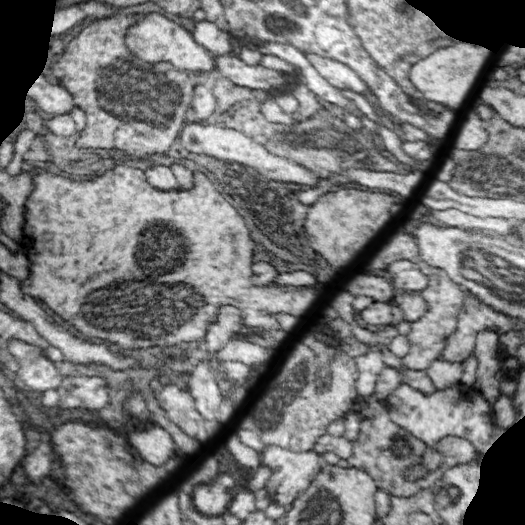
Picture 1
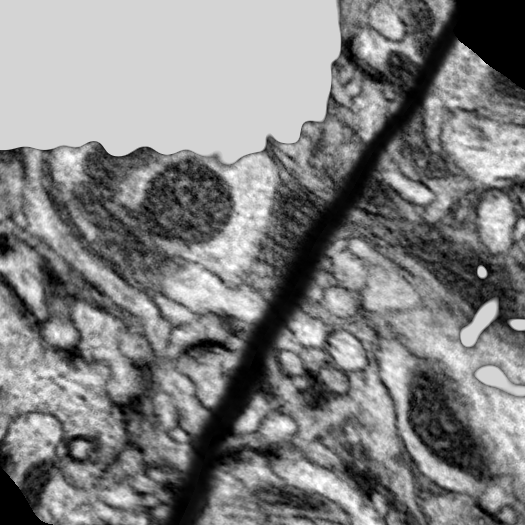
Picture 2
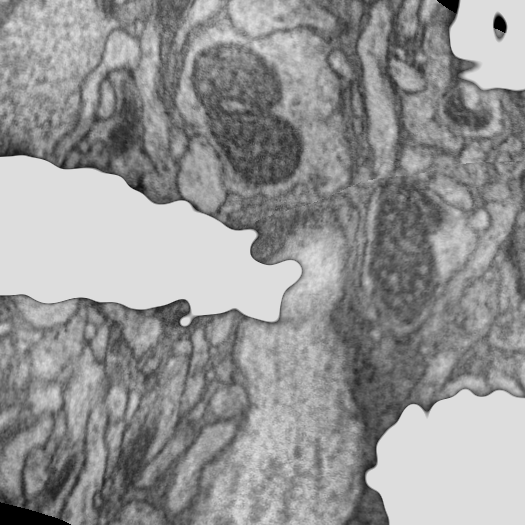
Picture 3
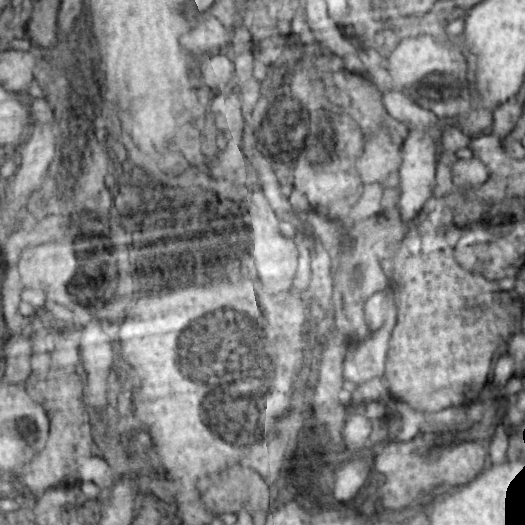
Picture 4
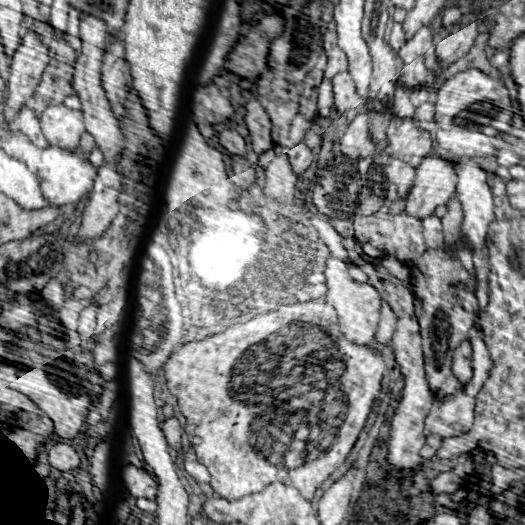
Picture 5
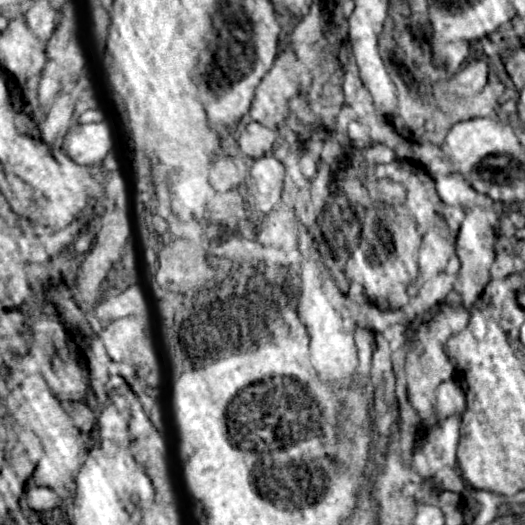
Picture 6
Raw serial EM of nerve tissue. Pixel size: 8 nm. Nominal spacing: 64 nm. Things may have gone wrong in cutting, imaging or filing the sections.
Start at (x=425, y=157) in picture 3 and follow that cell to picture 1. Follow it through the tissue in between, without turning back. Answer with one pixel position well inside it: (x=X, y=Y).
(x=203, y=104)

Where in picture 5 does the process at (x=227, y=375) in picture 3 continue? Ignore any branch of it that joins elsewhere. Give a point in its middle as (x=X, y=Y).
(x=233, y=143)

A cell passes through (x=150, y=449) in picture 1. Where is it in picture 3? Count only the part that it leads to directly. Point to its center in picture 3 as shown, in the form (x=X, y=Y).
(x=106, y=105)

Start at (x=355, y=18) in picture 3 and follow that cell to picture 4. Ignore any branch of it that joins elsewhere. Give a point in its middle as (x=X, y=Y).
(x=148, y=518)

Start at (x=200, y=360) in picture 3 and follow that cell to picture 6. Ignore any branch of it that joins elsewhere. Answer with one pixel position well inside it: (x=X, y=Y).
(x=304, y=212)

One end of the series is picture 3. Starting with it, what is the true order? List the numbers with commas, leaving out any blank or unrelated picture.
3, 5, 4, 6, 2, 1

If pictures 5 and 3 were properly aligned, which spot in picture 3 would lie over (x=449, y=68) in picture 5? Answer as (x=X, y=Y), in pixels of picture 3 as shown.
(x=49, y=341)

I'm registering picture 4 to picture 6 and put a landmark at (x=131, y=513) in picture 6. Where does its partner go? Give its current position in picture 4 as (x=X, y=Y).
(x=28, y=442)

